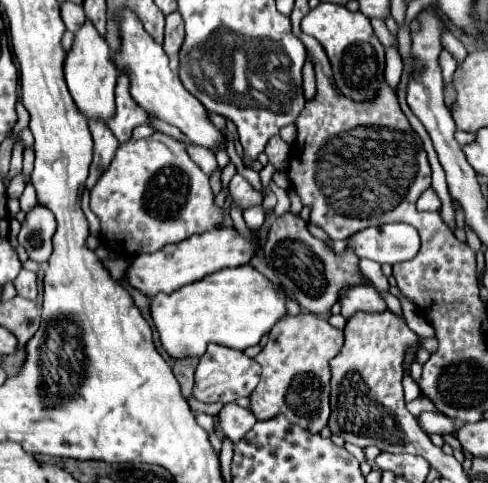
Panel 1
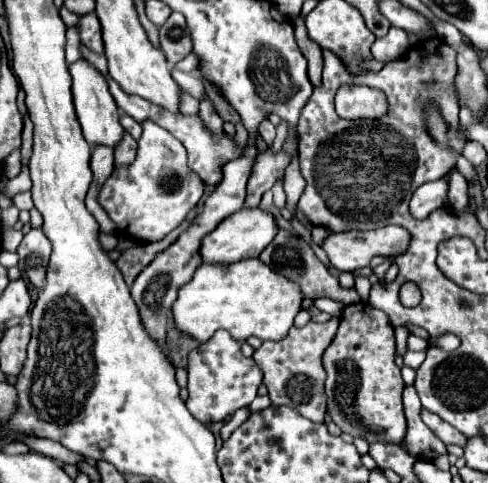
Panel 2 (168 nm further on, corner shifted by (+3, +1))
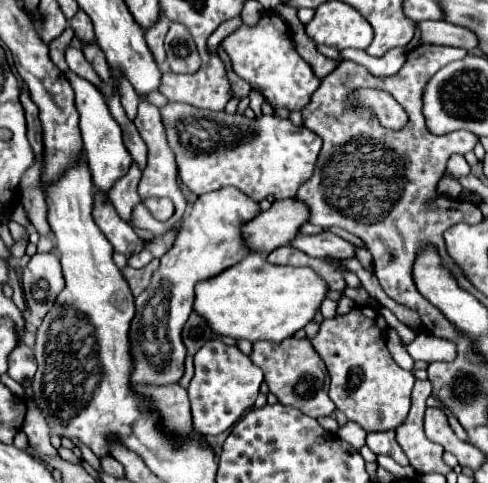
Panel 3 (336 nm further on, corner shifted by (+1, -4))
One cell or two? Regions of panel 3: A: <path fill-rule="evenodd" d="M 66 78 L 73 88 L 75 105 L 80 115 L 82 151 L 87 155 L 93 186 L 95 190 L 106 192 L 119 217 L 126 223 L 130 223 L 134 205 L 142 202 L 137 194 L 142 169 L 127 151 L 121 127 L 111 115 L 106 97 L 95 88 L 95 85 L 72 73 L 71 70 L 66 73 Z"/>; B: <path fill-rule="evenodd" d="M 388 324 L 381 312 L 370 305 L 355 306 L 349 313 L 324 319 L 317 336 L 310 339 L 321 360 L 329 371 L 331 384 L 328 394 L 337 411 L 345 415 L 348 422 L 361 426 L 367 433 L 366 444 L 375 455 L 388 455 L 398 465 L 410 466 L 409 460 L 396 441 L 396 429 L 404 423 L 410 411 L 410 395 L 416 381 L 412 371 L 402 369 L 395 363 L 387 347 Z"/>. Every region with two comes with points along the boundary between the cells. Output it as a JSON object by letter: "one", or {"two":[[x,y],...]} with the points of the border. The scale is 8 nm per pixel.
{"A":{"two":[[134,160],[121,176],[107,192]]},"B":{"two":[[395,430],[382,430],[367,434]]}}

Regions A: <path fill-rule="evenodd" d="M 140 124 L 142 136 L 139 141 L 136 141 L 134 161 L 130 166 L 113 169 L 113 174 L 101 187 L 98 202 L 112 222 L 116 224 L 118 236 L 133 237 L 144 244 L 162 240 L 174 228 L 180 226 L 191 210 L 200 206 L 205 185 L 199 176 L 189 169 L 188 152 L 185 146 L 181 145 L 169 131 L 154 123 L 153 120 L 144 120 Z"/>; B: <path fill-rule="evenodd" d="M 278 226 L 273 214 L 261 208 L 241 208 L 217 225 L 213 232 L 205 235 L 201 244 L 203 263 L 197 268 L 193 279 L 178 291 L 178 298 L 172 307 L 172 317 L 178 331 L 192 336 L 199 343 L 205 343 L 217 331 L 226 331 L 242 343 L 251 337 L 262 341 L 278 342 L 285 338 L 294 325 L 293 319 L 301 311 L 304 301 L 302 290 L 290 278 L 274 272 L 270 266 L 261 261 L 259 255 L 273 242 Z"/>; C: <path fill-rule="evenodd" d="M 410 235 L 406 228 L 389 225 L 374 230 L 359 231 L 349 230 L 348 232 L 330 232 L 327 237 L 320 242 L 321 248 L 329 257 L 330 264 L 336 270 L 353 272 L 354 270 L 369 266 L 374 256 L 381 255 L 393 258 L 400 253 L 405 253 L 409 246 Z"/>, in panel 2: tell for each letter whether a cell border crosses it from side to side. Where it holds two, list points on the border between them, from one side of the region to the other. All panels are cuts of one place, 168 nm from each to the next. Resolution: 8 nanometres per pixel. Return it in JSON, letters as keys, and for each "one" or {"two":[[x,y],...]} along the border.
{"A":"one","B":{"two":[[258,258],[239,259],[230,264],[203,263]]},"C":"one"}

